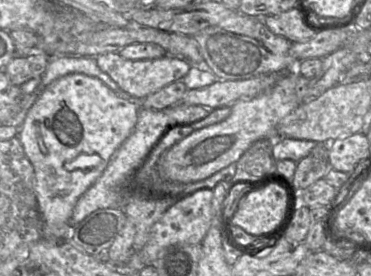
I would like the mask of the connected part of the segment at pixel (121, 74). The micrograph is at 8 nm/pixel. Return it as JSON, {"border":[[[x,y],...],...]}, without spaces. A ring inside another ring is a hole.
{"border":[[[109,52],[94,58],[98,67],[108,74],[123,91],[139,99],[144,99],[170,83],[182,80],[192,66],[185,59],[169,54],[156,59],[130,60],[125,59],[118,52]]]}

